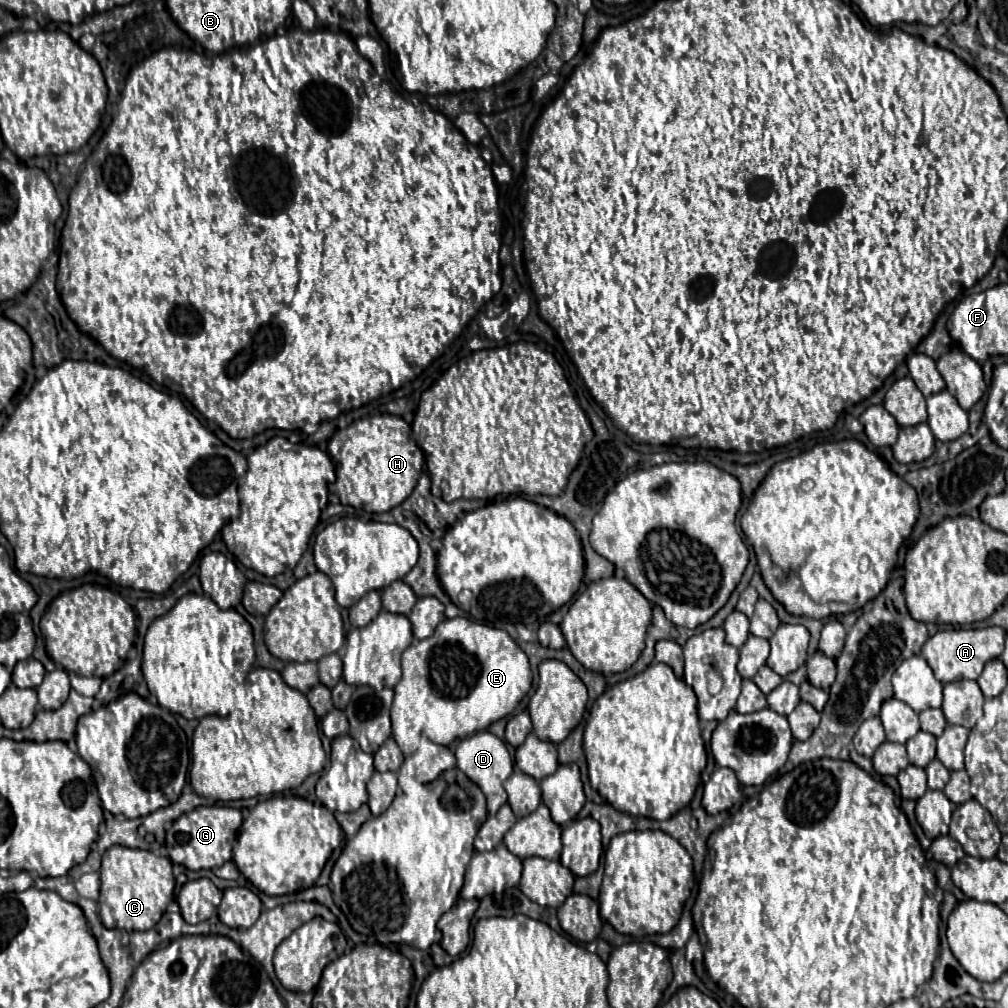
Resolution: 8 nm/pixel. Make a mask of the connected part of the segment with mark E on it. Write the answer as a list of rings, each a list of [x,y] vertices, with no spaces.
[[[467,618],[443,620],[429,638],[415,640],[403,652],[403,678],[395,686],[395,698],[391,706],[393,738],[405,756],[411,756],[417,750],[421,736],[427,736],[435,744],[449,746],[457,738],[487,730],[489,724],[509,716],[531,690],[532,682],[532,672],[525,652],[505,630],[477,624]]]

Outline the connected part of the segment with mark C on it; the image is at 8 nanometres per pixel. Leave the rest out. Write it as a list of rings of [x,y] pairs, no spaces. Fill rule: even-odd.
[[[111,846],[103,854],[101,864],[101,898],[99,916],[103,926],[117,930],[149,930],[163,916],[167,904],[173,900],[175,878],[171,874],[171,860],[155,856],[147,850],[125,846]]]

